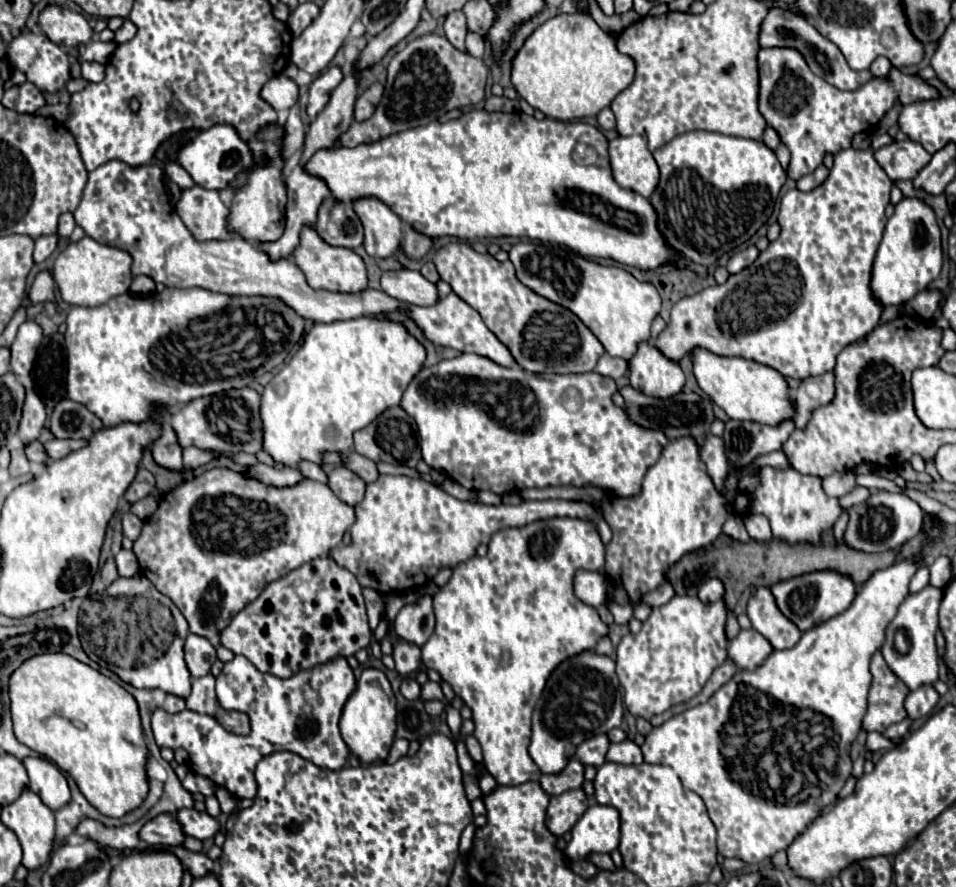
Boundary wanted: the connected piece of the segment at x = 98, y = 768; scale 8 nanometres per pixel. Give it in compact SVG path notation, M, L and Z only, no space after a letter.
M64 652L36 654L24 660L20 668L12 672L8 682L8 696L16 738L40 756L46 756L60 770L68 772L76 780L80 792L102 814L120 818L142 804L148 794L148 780L144 770L148 748L140 726L138 704L134 696L128 694L120 684Z

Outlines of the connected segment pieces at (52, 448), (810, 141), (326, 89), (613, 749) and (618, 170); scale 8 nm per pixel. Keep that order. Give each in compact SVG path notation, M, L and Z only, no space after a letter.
M48 440L44 444L44 450L48 454L48 460L58 460L58 458L64 458L68 452L76 450L76 448L82 448L86 442L84 440Z
M760 48L758 76L760 76L760 94L758 94L760 114L766 118L768 126L772 126L780 134L780 140L790 150L792 158L790 158L790 166L788 166L788 176L792 180L812 174L822 164L822 156L826 152L836 154L844 148L850 148L852 136L856 132L870 132L896 102L906 106L908 102L926 102L932 98L940 98L940 92L934 86L926 84L924 78L920 78L918 74L914 74L914 76L904 74L898 68L892 68L886 78L872 78L870 82L860 86L860 90L852 90L852 92L836 90L836 86L824 82L824 78L812 74L808 64L804 62L804 56L792 48Z
M330 66L324 72L320 72L314 82L310 84L310 98L308 98L308 116L314 118L330 100L332 90L340 84L344 78L340 66Z
M626 738L624 742L610 744L608 754L606 754L606 760L618 762L618 764L640 764L644 758L642 758L640 746L634 740Z
M618 136L610 142L610 164L614 180L622 188L650 196L658 186L660 172L648 144L640 136Z

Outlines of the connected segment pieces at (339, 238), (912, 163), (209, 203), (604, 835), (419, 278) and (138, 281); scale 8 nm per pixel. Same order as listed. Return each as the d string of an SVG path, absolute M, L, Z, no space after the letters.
M326 198L318 210L316 222L318 234L332 246L356 248L362 244L362 224L346 202L336 202L336 198Z
M914 140L892 142L874 152L876 162L884 168L892 182L914 180L916 174L930 162L930 154Z
M200 186L184 190L176 204L176 212L190 234L200 242L232 238L232 234L226 232L228 208L216 190L204 190Z
M590 806L572 828L572 840L566 846L566 856L580 860L590 852L606 852L618 848L620 842L620 818L612 806Z
M414 270L384 272L382 290L400 302L408 302L416 306L434 306L440 300L436 284L432 284L420 272Z
M136 276L136 278L132 280L130 292L136 294L136 296L146 296L146 294L154 292L154 280L148 278L148 276Z

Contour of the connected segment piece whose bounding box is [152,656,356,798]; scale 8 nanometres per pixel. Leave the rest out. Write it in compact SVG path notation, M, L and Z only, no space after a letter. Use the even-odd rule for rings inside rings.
M236 656L232 662L224 664L220 676L216 678L216 696L224 710L240 710L250 716L252 732L248 736L230 734L208 714L196 714L192 710L168 714L160 708L152 714L152 732L158 746L168 746L172 750L184 748L188 752L188 766L192 772L224 786L236 798L254 798L254 768L260 758L272 752L298 752L298 756L328 770L340 770L346 764L350 750L340 736L338 720L344 702L354 692L354 686L356 678L346 658L332 658L332 662L312 666L312 670L300 670L300 674L294 674L292 678L276 678L274 674L256 670L256 666L252 666L252 662L244 656ZM304 684L318 688L322 696L322 704L318 708L304 702L300 694Z

